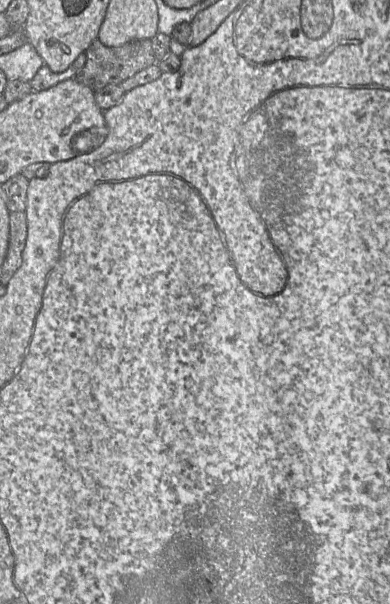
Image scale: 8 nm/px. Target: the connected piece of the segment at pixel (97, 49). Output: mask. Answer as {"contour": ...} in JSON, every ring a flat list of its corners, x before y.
{"contour":[[95,39,85,51,86,63,74,79,93,91,107,85,117,85,134,76,137,72,157,63,151,39,128,42,117,47,109,47]]}

